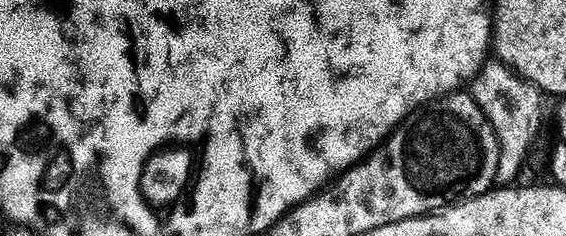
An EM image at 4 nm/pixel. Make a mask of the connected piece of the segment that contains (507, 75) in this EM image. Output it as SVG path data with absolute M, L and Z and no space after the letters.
M487 61L472 80L472 94L476 105L480 105L480 109L488 117L502 150L497 182L502 185L513 184L513 179L521 173L522 166L538 139L538 130L542 127L543 92L514 74L503 63Z

